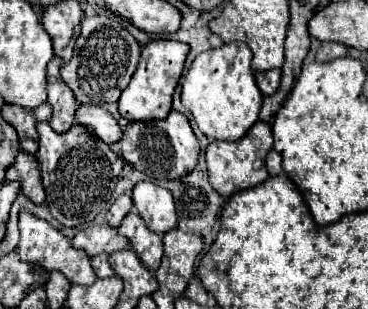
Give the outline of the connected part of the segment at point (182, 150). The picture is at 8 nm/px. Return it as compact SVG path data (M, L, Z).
M171 110L163 120L147 120L147 122L129 122L123 138L111 146L125 162L129 162L139 172L147 174L149 178L163 180L163 178L181 178L183 174L195 168L199 156L199 142L191 130L189 120L181 114Z

